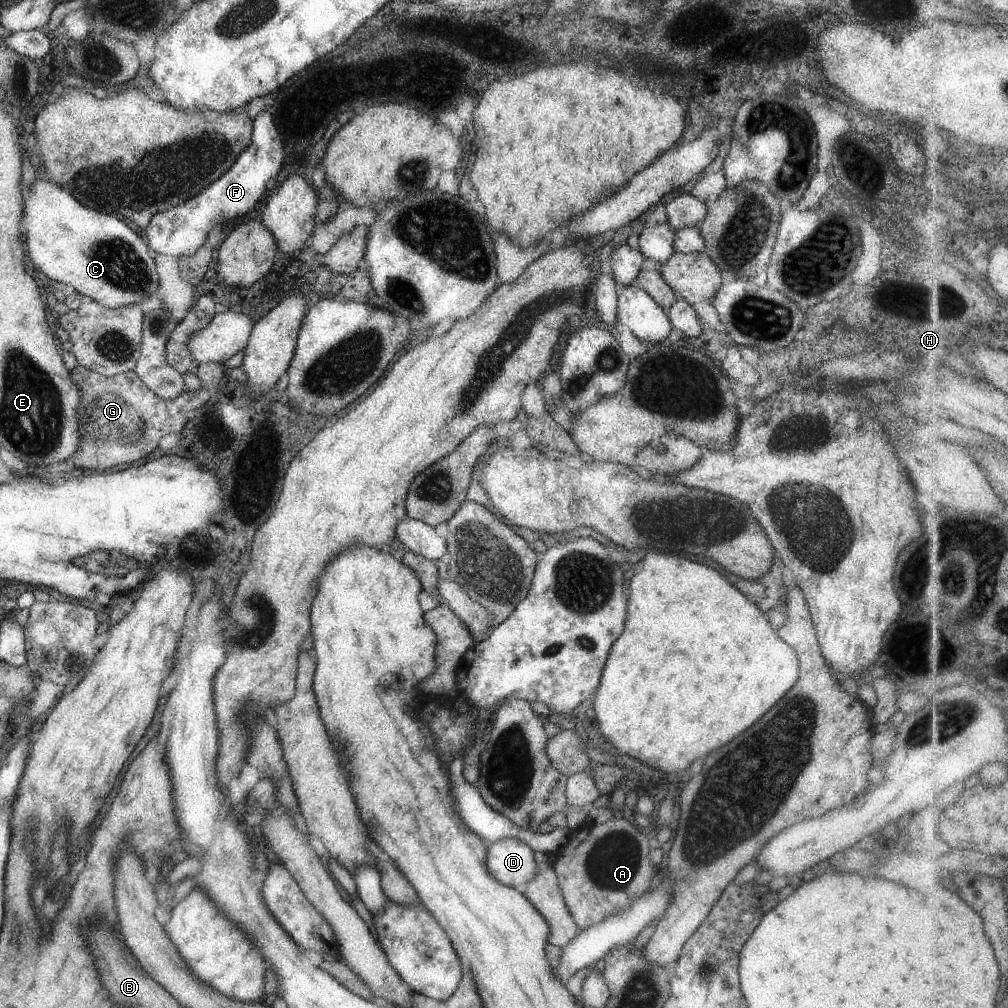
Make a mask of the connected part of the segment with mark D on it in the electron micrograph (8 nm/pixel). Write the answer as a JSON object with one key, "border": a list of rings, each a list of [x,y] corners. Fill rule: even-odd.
{"border":[[[501,838],[486,847],[485,868],[502,885],[522,891],[537,874],[535,851],[516,838]]]}

